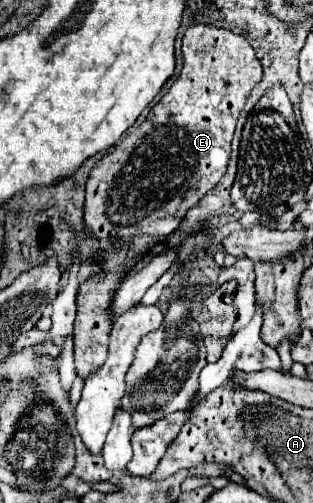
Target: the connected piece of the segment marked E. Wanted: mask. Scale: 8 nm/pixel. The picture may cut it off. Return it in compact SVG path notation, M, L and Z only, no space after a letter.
M192 25L184 33L182 53L184 67L170 91L150 109L146 121L138 129L128 133L126 139L122 139L98 161L86 183L84 225L86 231L92 233L90 237L98 241L94 255L100 273L80 283L76 299L78 315L74 323L74 359L76 373L84 379L106 361L108 337L112 329L110 303L120 283L126 279L126 267L132 265L132 259L144 255L152 245L164 241L170 233L174 233L180 227L186 211L198 205L198 201L226 175L230 141L238 115L248 95L262 79L262 65L256 59L254 49L246 41L246 37L230 33L228 29L218 29L212 25Z

